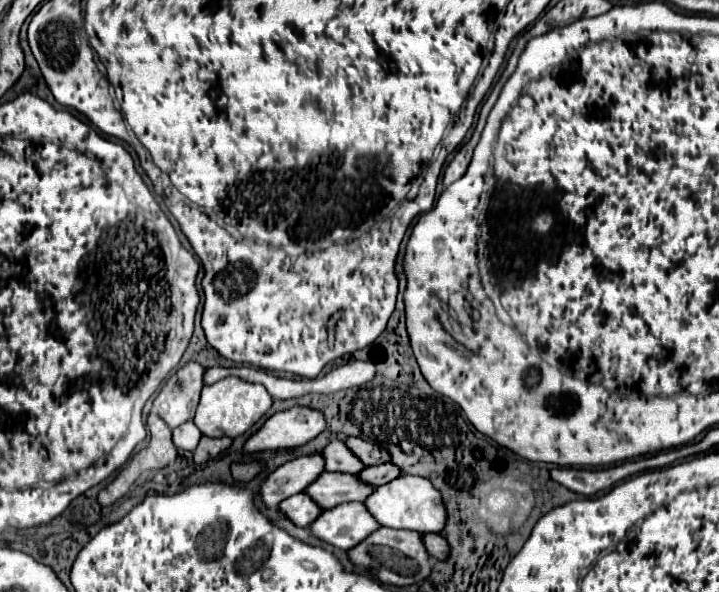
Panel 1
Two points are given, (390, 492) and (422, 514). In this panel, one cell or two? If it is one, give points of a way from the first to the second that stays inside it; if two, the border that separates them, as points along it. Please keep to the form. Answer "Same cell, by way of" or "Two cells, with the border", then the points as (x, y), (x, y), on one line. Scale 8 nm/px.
Same cell, by way of (409, 497)

